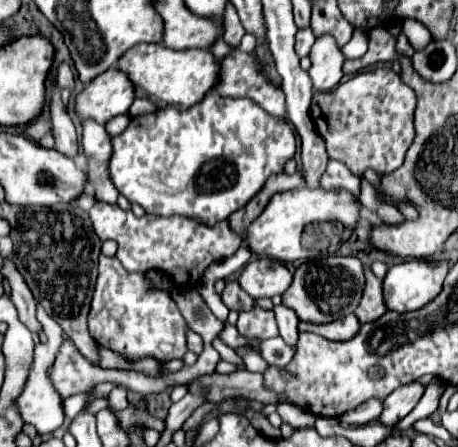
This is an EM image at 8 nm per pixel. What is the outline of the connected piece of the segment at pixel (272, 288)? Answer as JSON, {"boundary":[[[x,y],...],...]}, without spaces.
{"boundary":[[[261,257],[249,261],[243,267],[239,275],[239,285],[253,299],[261,299],[261,297],[283,295],[283,291],[291,285],[291,279],[293,279],[291,271],[281,261]]]}

